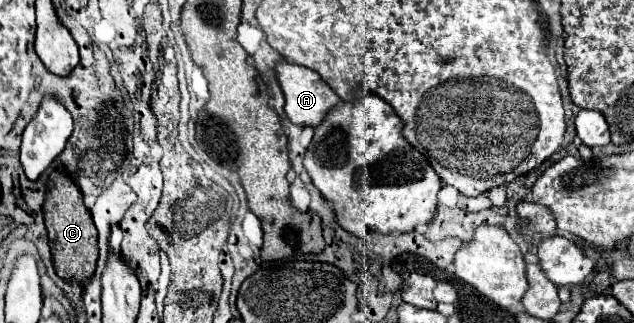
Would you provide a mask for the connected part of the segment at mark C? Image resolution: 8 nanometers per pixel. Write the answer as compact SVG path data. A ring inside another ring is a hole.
M56 169L48 177L48 195L44 201L44 219L54 259L54 269L58 277L68 281L78 281L86 285L88 279L94 275L96 259L98 259L98 243L96 243L96 227L92 223L90 211L82 201L82 193L74 187L72 179L62 171Z

